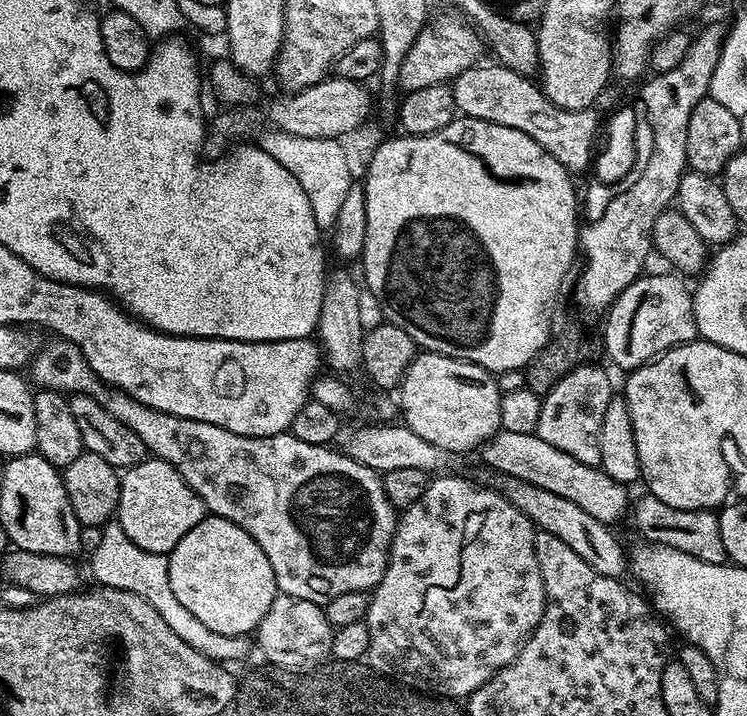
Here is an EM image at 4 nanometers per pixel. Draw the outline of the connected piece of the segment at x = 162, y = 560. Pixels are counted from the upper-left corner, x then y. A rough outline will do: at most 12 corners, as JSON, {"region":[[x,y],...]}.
{"region":[[115,522],[90,554],[97,585],[146,598],[206,658],[254,652],[248,636],[198,622],[170,587],[165,554],[134,546]]}

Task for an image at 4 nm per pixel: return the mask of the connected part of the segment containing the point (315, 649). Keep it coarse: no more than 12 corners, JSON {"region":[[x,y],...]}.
{"region":[[277,594],[254,633],[273,668],[327,661],[334,626],[323,607]]}

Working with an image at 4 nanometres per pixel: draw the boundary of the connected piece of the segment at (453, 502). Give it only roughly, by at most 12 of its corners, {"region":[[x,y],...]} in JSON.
{"region":[[429,479],[366,623],[372,671],[467,698],[542,618],[538,529]]}

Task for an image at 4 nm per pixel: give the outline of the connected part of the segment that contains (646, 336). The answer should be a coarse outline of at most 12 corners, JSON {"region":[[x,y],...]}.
{"region":[[641,275],[610,305],[623,370],[697,339],[681,277]]}

